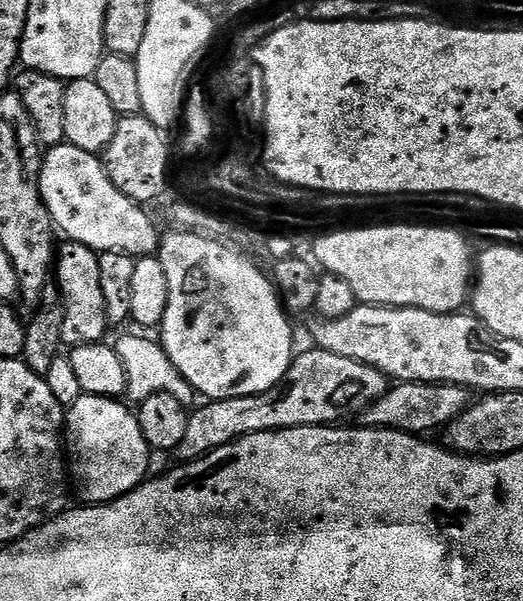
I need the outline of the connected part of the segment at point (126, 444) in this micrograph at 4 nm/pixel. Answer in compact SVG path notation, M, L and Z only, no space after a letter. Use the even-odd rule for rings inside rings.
M81 395L66 412L66 456L70 461L70 476L74 488L80 491L85 505L110 504L113 500L121 500L126 493L134 491L144 483L148 472L148 455L150 449L142 434L142 426L138 422L136 412L124 412L119 399L110 396Z

